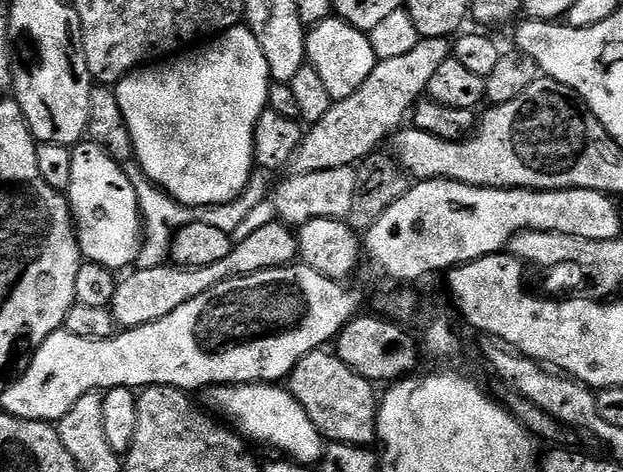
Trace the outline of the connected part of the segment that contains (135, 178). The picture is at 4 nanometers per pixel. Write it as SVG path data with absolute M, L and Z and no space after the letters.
M131 160L124 166L128 180L132 188L136 188L136 200L142 213L142 225L144 227L144 239L142 250L138 253L137 269L160 268L170 262L170 249L174 243L174 237L193 222L212 224L212 228L220 228L226 234L233 235L234 230L241 231L246 217L254 210L258 198L253 192L241 194L235 202L225 202L222 206L207 206L205 208L191 209L191 207L180 204L175 198L159 188L149 176L142 171L137 161Z

